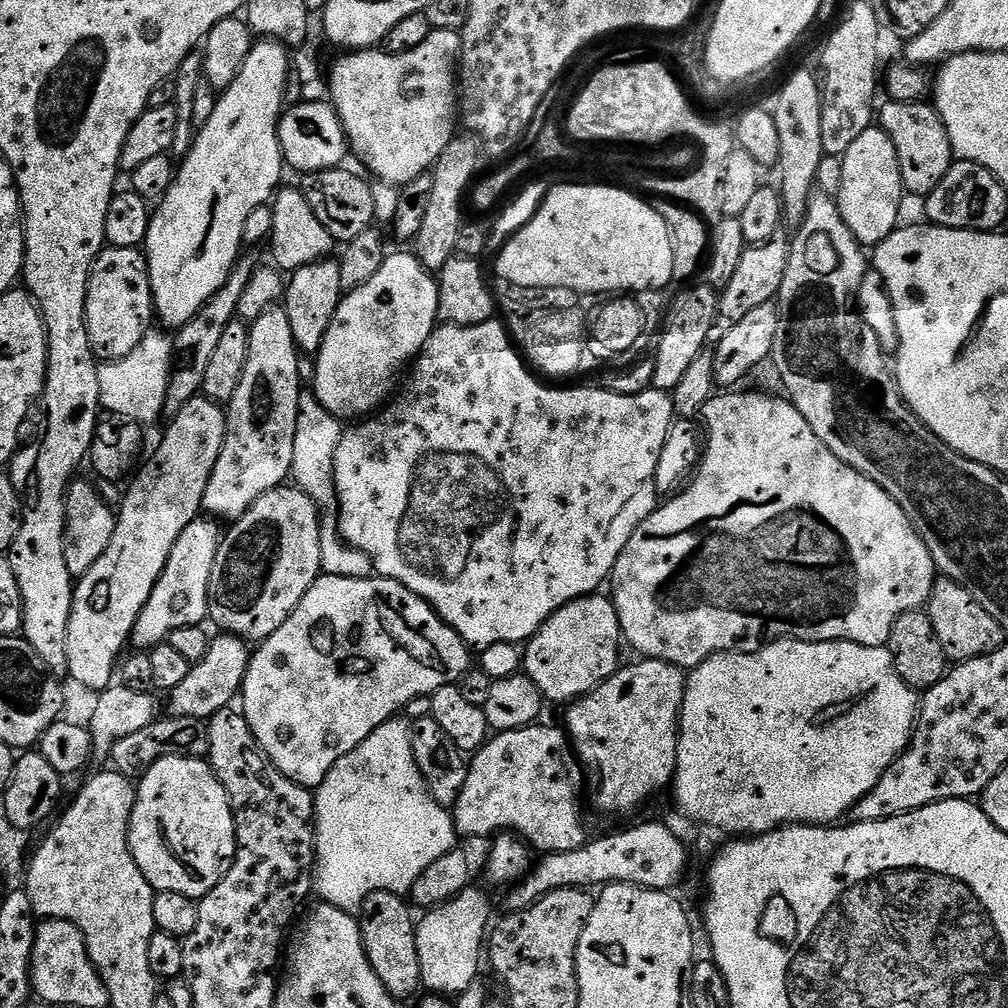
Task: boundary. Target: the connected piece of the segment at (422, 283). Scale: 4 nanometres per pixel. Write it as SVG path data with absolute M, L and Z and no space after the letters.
M408 251L396 252L393 256L392 253L385 255L378 274L374 274L374 278L366 282L366 286L351 289L341 299L330 322L330 330L326 330L326 338L320 351L315 353L317 376L314 391L322 406L326 406L326 410L341 418L364 418L375 413L385 403L384 387L395 378L396 371L404 363L407 365L415 361L424 349L425 342L436 331L439 297L440 286L437 277L424 269L415 254Z

